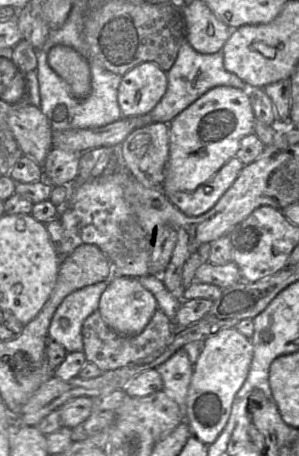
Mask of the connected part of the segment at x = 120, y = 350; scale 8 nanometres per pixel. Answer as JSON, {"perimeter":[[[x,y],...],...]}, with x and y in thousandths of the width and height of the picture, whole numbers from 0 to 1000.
{"perimeter":[[[532,675],[518,682],[485,721],[455,737],[411,737],[368,721],[331,680],[298,691],[274,713],[278,763],[288,789],[331,805],[341,816],[385,811],[492,783],[532,781],[572,748],[589,717]]]}

